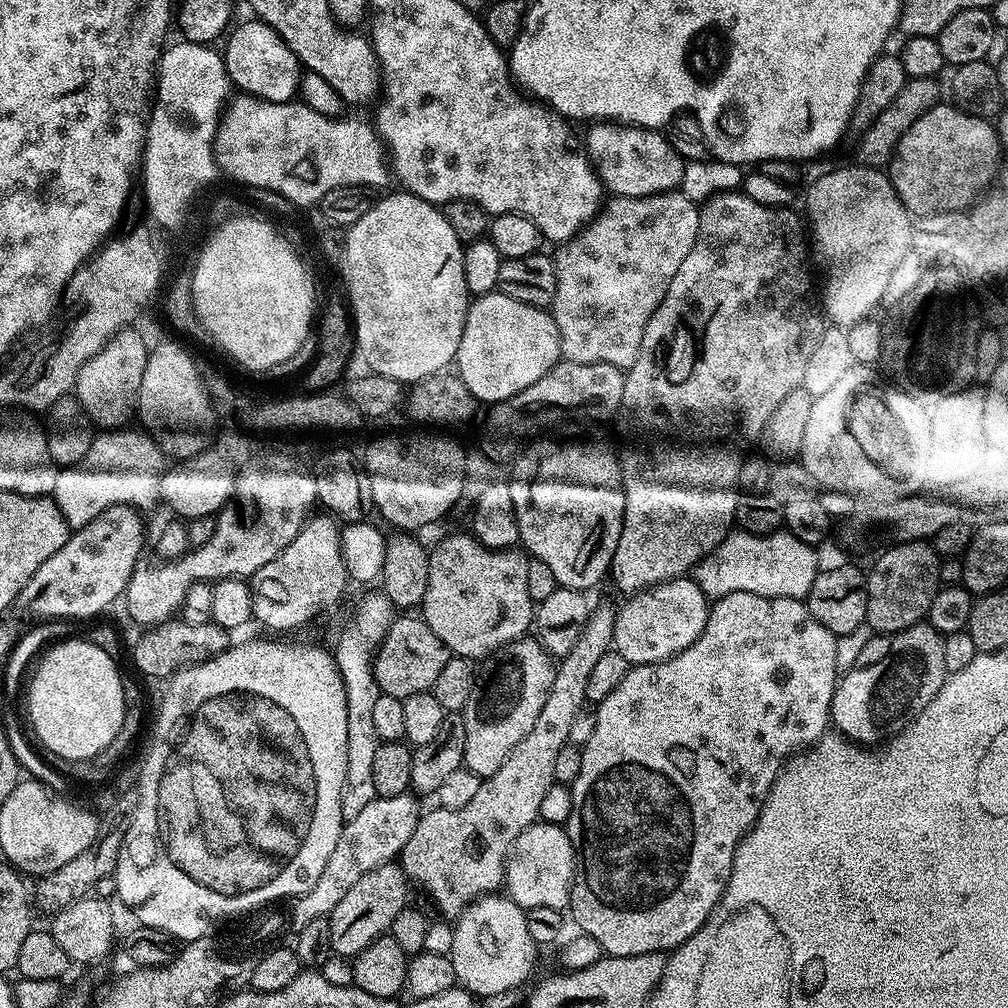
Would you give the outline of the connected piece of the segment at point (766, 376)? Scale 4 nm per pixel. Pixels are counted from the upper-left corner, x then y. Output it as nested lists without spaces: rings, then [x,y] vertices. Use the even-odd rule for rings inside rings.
[[[733,190],[709,197],[699,205],[699,209],[700,225],[694,246],[690,254],[682,258],[682,266],[678,266],[678,274],[670,278],[670,286],[658,310],[654,310],[650,322],[646,322],[638,358],[623,373],[624,389],[620,408],[628,415],[628,420],[634,427],[645,432],[645,444],[641,448],[621,447],[618,452],[620,483],[624,489],[624,518],[620,525],[620,537],[614,549],[610,580],[613,580],[624,594],[635,594],[654,584],[681,579],[685,574],[691,573],[696,565],[705,560],[727,538],[729,532],[733,531],[738,503],[736,479],[740,463],[744,461],[745,453],[751,449],[748,447],[763,437],[764,426],[768,423],[770,414],[778,408],[778,402],[782,402],[786,394],[803,385],[808,361],[808,352],[805,351],[809,343],[808,331],[816,320],[816,312],[818,316],[817,301],[815,304],[811,296],[812,276],[808,273],[810,244],[806,239],[805,225],[802,220],[800,225],[800,220],[791,212],[791,207],[771,208],[762,202],[754,202],[754,198],[745,196],[743,191]]]

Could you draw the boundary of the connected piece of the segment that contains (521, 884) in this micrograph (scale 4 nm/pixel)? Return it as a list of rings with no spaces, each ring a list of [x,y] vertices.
[[[537,822],[522,830],[512,844],[504,866],[507,895],[525,910],[542,906],[567,909],[572,899],[572,878],[575,875],[576,855],[567,831],[559,824]]]

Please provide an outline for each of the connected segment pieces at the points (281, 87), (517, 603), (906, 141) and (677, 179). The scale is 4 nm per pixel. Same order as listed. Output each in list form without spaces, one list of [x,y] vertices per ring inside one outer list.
[[[259,18],[251,19],[245,24],[237,23],[223,41],[225,44],[224,48],[222,47],[222,55],[229,81],[235,87],[237,84],[241,93],[256,96],[259,100],[287,104],[297,95],[302,65],[271,26]]]
[[[465,534],[465,536],[448,536],[436,549],[433,547],[431,551],[429,551],[428,589],[424,595],[424,603],[422,605],[422,619],[428,623],[430,630],[434,630],[434,634],[438,634],[438,638],[447,646],[452,656],[464,656],[467,660],[473,662],[479,661],[481,658],[489,656],[494,650],[498,650],[503,644],[509,644],[512,640],[521,639],[521,637],[527,633],[524,631],[526,631],[527,628],[529,631],[529,629],[533,627],[534,605],[529,592],[526,591],[526,566],[528,562],[529,557],[525,555],[523,551],[487,548],[471,534]]]
[[[948,102],[935,104],[898,142],[890,161],[890,179],[898,198],[909,213],[925,216],[935,212],[959,212],[967,209],[985,187],[988,175],[995,173],[1002,149],[995,127],[985,117],[972,116]]]
[[[596,122],[589,128],[583,147],[596,177],[612,196],[653,196],[679,189],[686,161],[672,149],[667,135],[619,122]]]

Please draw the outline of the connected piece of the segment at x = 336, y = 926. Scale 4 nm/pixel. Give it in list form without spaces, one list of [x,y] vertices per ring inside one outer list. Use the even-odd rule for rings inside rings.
[[[389,862],[370,870],[370,874],[362,874],[354,887],[348,891],[334,906],[331,916],[327,917],[330,926],[330,942],[333,953],[337,956],[354,958],[370,942],[374,942],[379,936],[385,935],[391,929],[394,918],[409,903],[408,887],[410,881],[399,863]]]

